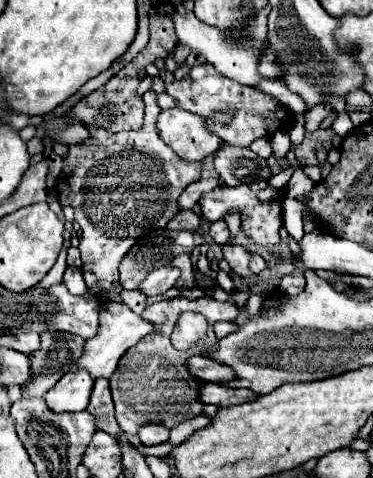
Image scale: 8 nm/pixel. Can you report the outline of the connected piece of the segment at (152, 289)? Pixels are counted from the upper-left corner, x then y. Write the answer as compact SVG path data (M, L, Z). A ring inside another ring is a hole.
M162 267L162 269L156 269L152 273L148 273L148 277L140 283L138 291L146 297L158 297L158 295L164 295L172 285L174 281L180 277L180 271L178 269L170 269L170 267Z

